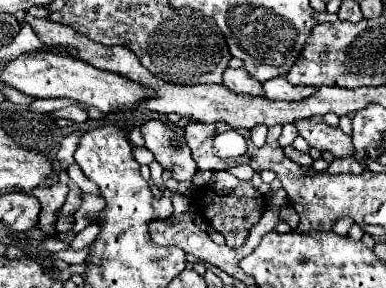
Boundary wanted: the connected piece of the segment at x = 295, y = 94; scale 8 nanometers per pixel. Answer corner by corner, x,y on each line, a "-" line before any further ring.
278,76
262,84
264,96
270,100
304,100
308,98
316,88
312,86
292,86
286,78

